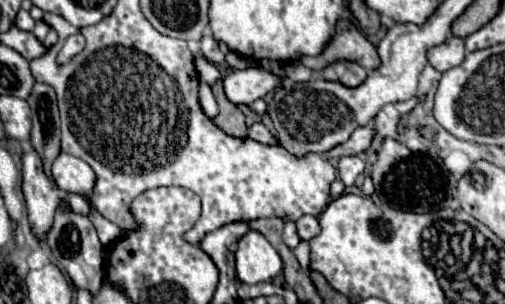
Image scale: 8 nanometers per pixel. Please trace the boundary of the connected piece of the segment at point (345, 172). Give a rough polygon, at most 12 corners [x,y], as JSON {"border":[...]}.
{"border":[[358,156],[338,162],[338,176],[344,186],[354,186],[356,176],[364,172]]}

